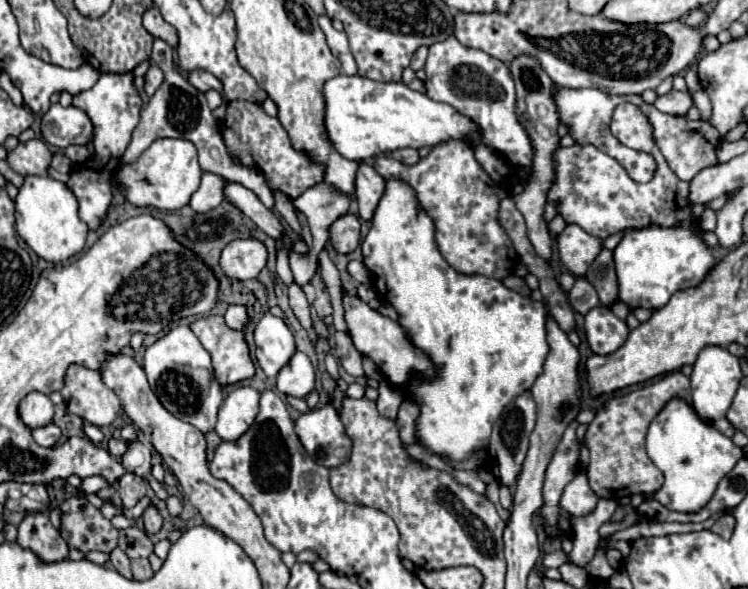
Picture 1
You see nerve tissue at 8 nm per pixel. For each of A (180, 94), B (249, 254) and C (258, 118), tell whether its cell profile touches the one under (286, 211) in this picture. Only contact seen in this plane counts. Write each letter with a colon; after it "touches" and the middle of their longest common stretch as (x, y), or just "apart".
A: touches (274, 201)
B: apart
C: touches (284, 194)

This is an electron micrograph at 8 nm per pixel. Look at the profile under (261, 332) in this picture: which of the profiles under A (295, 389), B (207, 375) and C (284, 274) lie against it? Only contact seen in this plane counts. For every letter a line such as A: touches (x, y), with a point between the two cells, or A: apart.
A: touches (284, 365)
B: apart
C: apart

